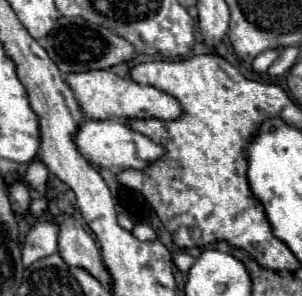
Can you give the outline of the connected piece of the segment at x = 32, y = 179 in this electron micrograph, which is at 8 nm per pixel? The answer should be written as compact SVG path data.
M33 160L33 162L27 166L25 182L27 182L33 190L45 194L45 192L47 192L47 178L49 178L49 170L45 168L45 164L43 164L41 160Z

